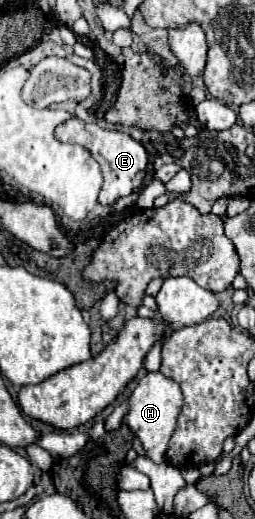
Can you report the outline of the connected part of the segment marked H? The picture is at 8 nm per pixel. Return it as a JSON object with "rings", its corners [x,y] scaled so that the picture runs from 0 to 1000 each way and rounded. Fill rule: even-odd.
{"rings":[[[580,717],[510,759],[510,794],[494,798],[494,817],[549,844],[573,879],[612,894],[651,886],[651,863],[698,817],[698,794],[714,786],[714,771],[722,763],[698,736],[635,724],[635,717]]]}

